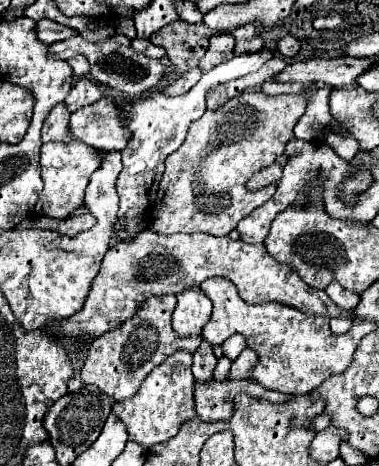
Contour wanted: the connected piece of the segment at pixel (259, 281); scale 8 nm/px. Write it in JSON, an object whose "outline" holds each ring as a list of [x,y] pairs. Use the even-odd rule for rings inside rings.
{"outline":[[[145,228],[131,244],[119,242],[107,250],[83,310],[69,318],[47,322],[43,330],[51,334],[51,338],[67,336],[73,338],[79,346],[87,346],[101,334],[115,330],[133,314],[137,314],[147,298],[157,294],[179,294],[181,290],[191,290],[193,286],[213,276],[231,280],[239,288],[239,296],[251,304],[285,302],[307,314],[327,314],[331,318],[351,314],[347,310],[339,310],[329,300],[325,290],[307,286],[293,268],[273,260],[263,244],[247,244],[229,236],[217,238],[213,234],[165,236]]]}

